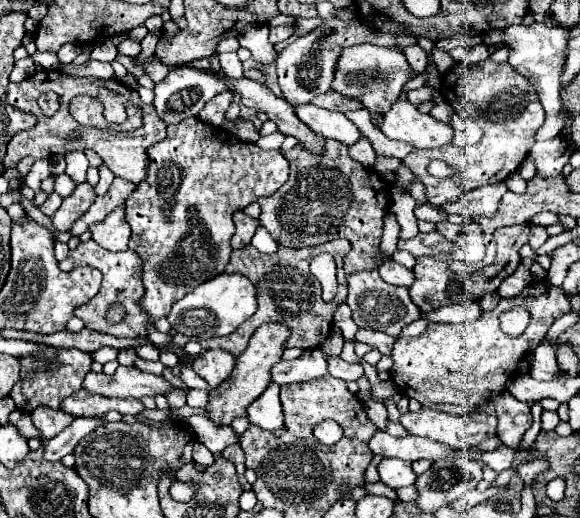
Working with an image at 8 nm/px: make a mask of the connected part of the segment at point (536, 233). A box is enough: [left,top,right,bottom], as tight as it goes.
[528,224,548,250]

